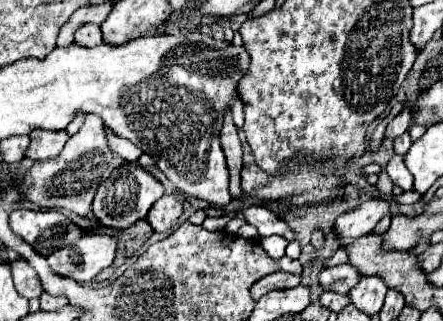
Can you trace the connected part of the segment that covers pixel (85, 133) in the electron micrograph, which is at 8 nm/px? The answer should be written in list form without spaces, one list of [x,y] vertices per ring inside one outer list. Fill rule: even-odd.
[[[87,115],[83,127],[65,143],[61,155],[45,161],[37,161],[29,175],[25,175],[25,183],[21,183],[23,199],[33,201],[47,209],[65,209],[77,215],[87,215],[95,197],[95,191],[109,169],[113,159],[113,151],[107,143],[107,133],[103,119],[99,115]]]

